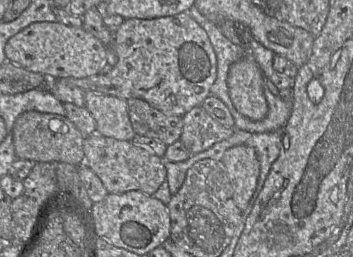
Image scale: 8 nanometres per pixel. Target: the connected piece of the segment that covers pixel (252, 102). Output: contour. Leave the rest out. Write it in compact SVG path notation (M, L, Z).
M247 53L229 68L227 86L232 103L241 115L252 121L260 121L268 113L263 90L266 81L251 54Z

